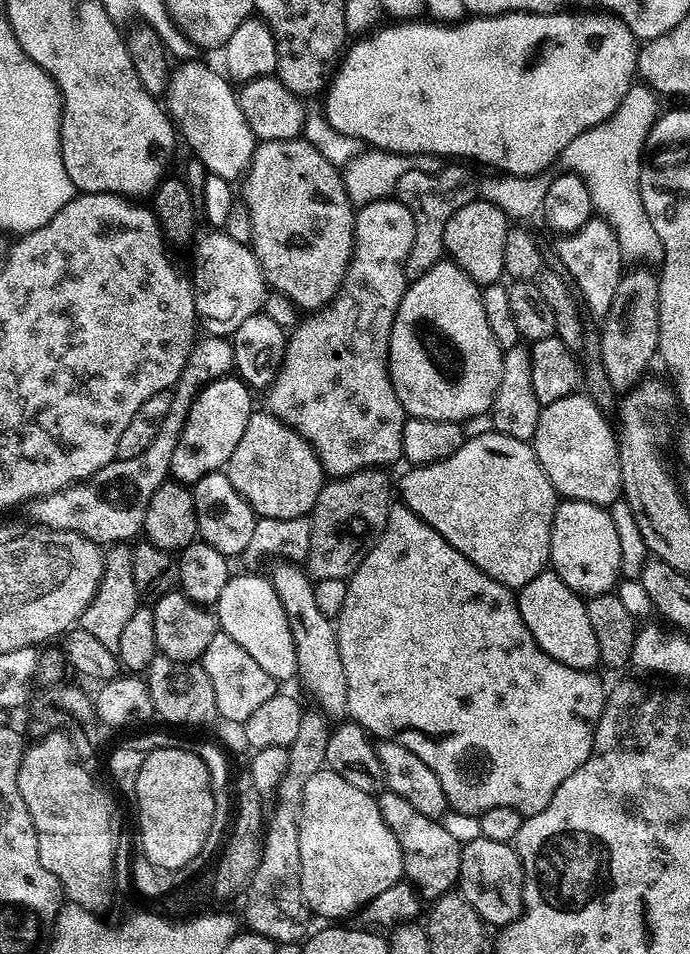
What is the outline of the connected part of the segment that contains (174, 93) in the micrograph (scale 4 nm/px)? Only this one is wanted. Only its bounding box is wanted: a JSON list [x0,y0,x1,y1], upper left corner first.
[162,65,258,181]

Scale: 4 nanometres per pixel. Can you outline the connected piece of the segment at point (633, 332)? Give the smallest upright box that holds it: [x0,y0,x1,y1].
[600,266,660,394]

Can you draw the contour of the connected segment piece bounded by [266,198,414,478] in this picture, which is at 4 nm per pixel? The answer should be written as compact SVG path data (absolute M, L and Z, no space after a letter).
M395 198L359 205L355 213L356 242L340 291L330 306L311 315L314 317L310 320L295 325L284 346L280 372L266 392L267 411L308 440L325 473L332 478L349 476L363 468L389 466L396 459L399 461L406 419L402 402L398 402L398 394L394 394L390 382L388 347L394 314L398 314L398 306L410 283L404 263L410 254L410 246L414 246L414 214L410 214L407 206Z

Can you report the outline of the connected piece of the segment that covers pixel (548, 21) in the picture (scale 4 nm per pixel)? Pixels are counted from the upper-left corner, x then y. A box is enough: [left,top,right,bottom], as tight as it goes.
[323,10,638,178]

